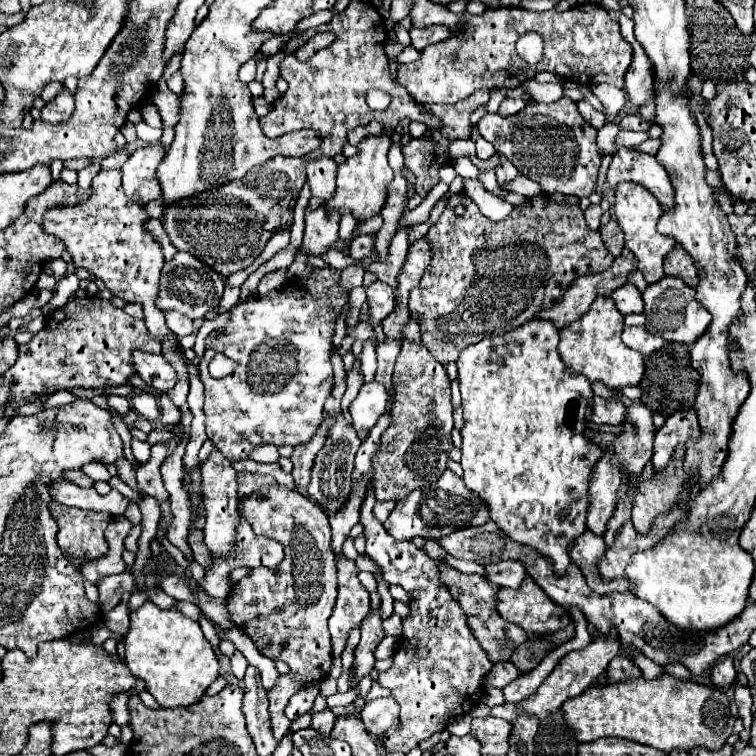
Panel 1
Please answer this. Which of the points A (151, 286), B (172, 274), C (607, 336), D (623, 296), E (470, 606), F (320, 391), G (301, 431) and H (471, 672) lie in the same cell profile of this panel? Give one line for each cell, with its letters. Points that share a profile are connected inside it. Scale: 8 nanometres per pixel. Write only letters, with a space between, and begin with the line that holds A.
A
B
C
D
E
F G
H

